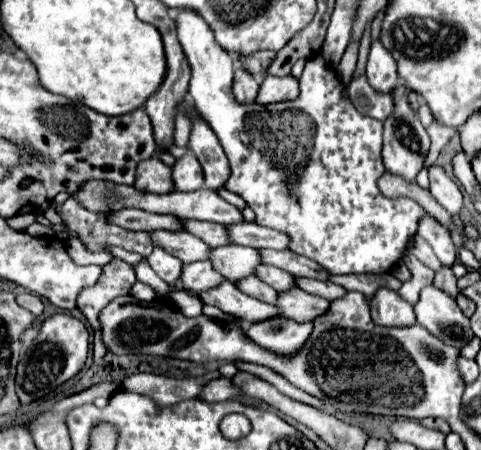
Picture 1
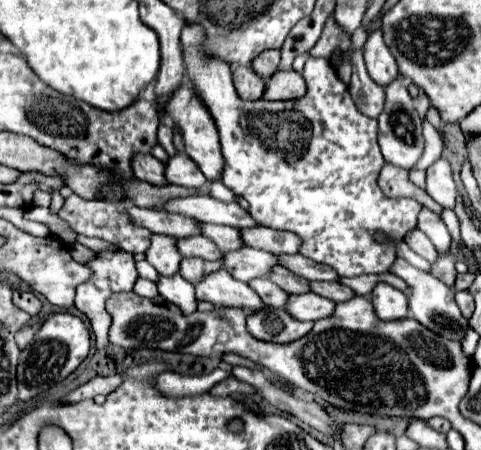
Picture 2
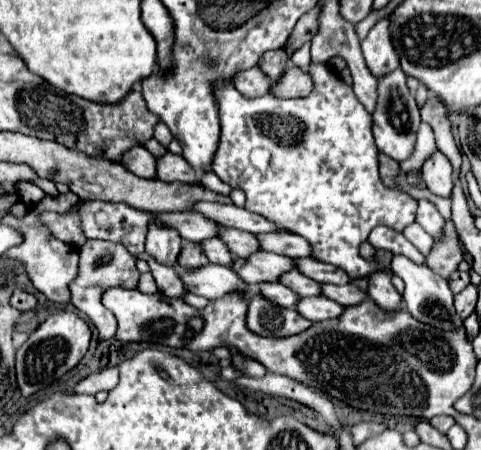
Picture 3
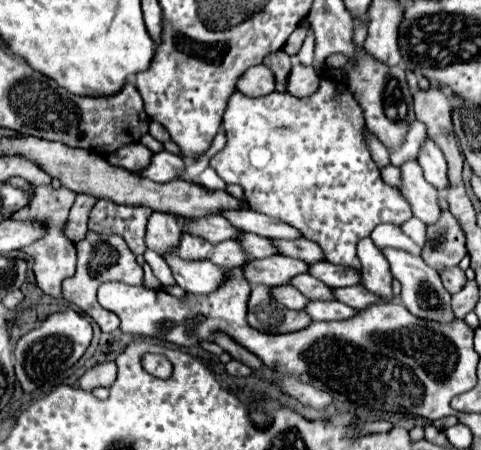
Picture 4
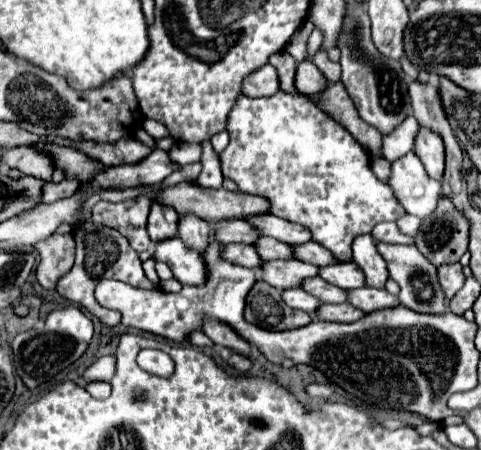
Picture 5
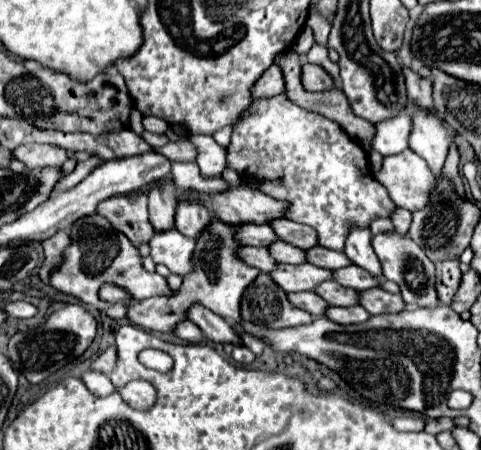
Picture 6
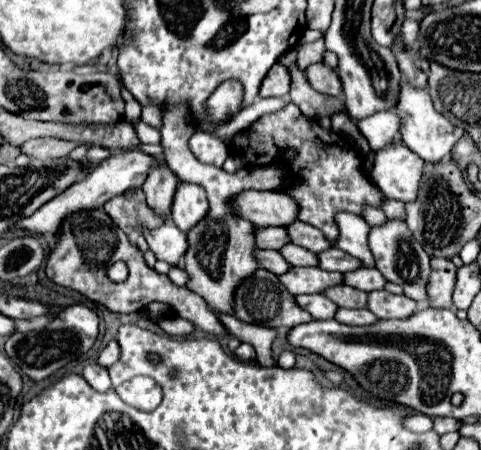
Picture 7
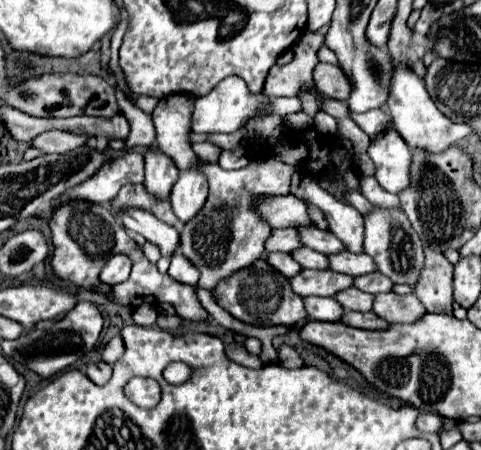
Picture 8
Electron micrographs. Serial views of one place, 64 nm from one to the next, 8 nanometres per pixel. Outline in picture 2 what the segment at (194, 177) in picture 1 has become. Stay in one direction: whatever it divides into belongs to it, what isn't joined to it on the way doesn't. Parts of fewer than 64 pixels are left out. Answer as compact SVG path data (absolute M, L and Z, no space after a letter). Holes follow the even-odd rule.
M186 154L170 156L164 164L164 176L170 184L180 184L186 188L202 188L206 184L204 174L188 160Z

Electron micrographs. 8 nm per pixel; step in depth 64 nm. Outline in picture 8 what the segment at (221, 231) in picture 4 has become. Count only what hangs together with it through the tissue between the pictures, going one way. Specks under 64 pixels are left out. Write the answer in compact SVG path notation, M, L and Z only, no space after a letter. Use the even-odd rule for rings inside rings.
M296 228L272 230L270 238L266 240L266 250L268 252L294 252L302 246L304 244L300 242L300 232Z

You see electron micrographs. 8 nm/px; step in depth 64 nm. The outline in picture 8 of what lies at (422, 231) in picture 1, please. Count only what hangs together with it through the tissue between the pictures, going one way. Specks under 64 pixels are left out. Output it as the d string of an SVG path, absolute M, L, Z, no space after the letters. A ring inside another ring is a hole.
M394 126L370 142L368 156L376 164L376 180L384 190L398 194L408 186L408 164L412 162L412 154Z

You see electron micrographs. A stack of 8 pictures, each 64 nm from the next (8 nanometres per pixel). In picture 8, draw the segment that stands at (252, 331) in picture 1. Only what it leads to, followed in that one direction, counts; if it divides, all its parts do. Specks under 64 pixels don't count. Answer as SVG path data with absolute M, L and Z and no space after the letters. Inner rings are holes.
M266 254L260 256L252 266L242 268L230 274L228 278L220 280L212 290L212 296L216 304L228 310L234 318L254 326L278 326L278 324L292 326L308 316L302 296L294 294L290 288L290 280L268 264Z

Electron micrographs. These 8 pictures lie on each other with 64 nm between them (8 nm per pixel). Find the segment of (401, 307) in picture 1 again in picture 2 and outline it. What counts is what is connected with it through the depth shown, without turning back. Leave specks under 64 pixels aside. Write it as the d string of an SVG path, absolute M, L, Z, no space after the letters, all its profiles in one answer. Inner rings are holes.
M378 282L374 286L372 304L374 304L376 316L380 316L380 320L398 320L398 318L410 316L406 294L402 294L400 290L392 288L386 282Z

